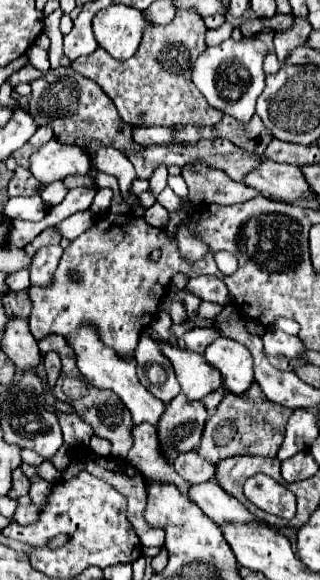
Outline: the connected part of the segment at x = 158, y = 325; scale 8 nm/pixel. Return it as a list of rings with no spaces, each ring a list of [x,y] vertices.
[[[160,312],[155,318],[151,326],[163,339],[163,344],[167,344],[168,341],[177,346],[175,335],[171,333],[171,324],[173,324],[173,322],[171,322],[170,315],[166,312]]]

